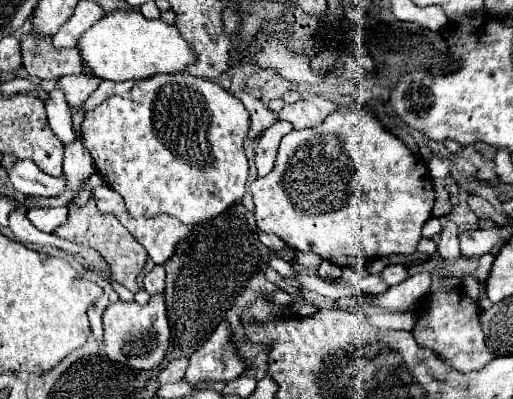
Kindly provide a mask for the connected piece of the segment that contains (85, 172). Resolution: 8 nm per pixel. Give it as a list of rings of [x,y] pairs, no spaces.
[[[71,143],[65,145],[65,161],[63,161],[63,173],[67,179],[67,191],[59,197],[49,197],[49,199],[39,199],[31,197],[31,207],[49,207],[49,205],[67,205],[77,193],[77,185],[81,179],[89,177],[93,173],[93,163],[91,155],[85,153],[87,149],[81,143]]]

